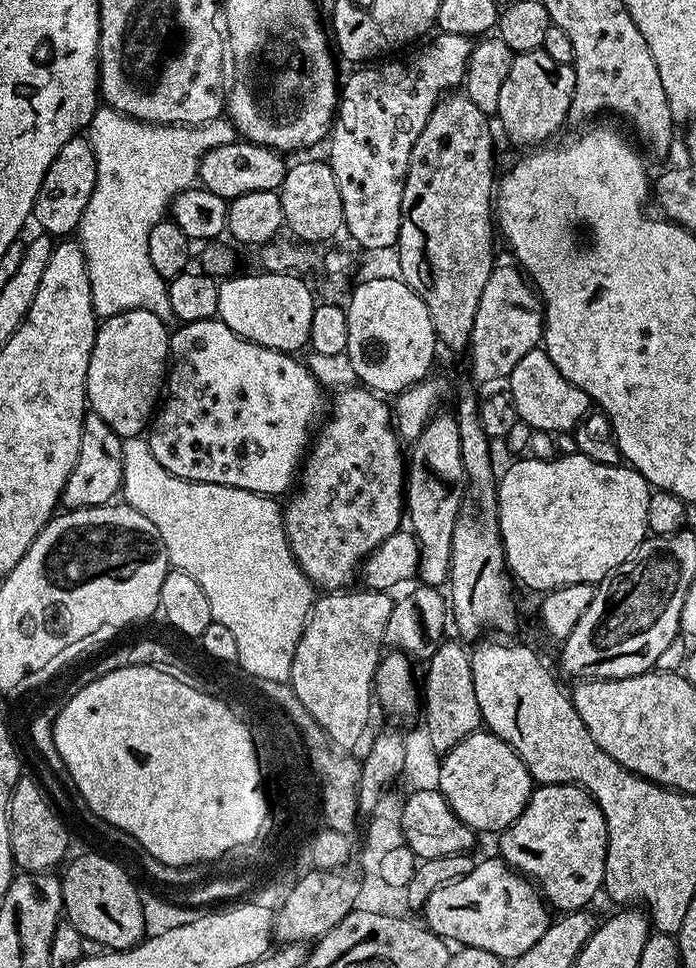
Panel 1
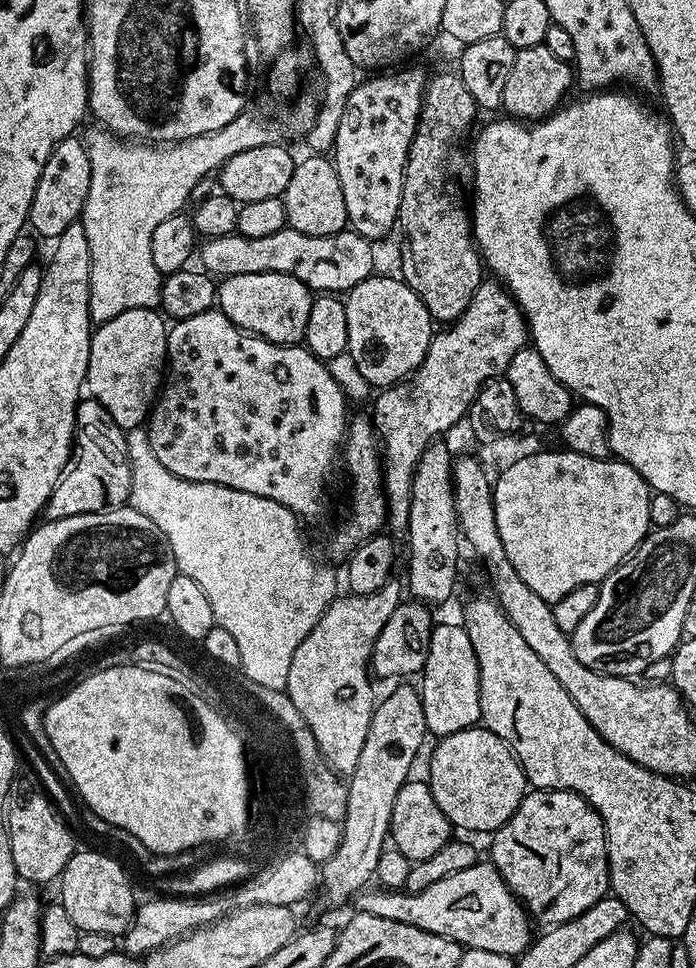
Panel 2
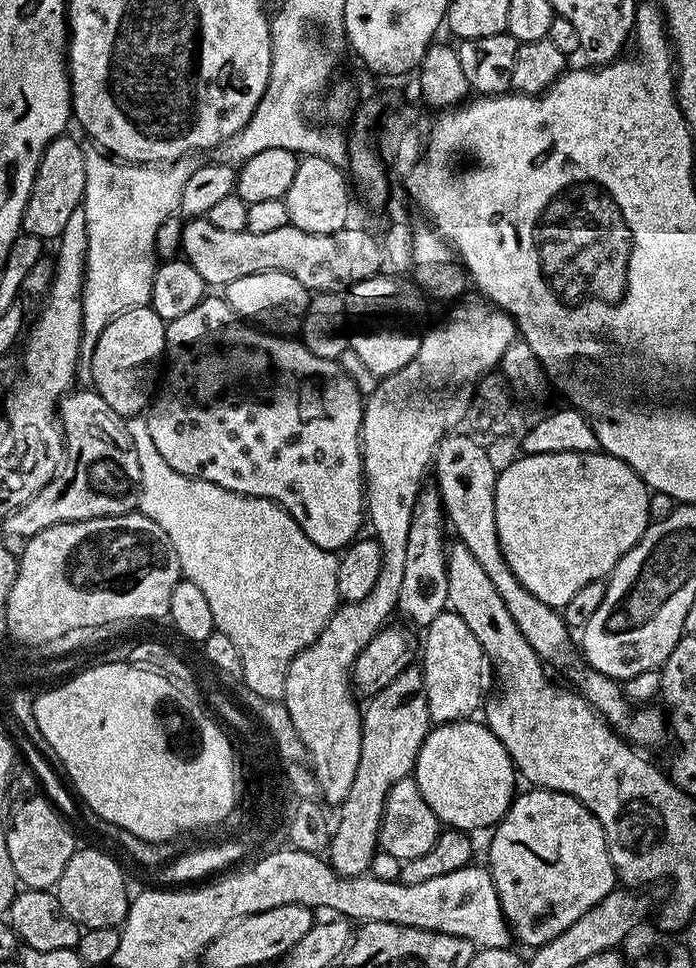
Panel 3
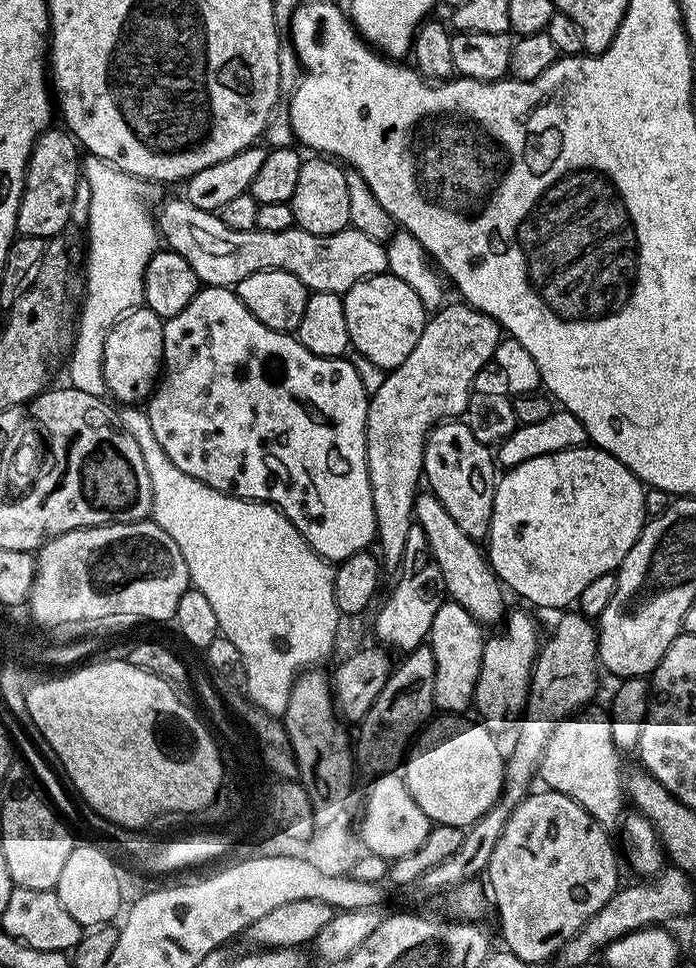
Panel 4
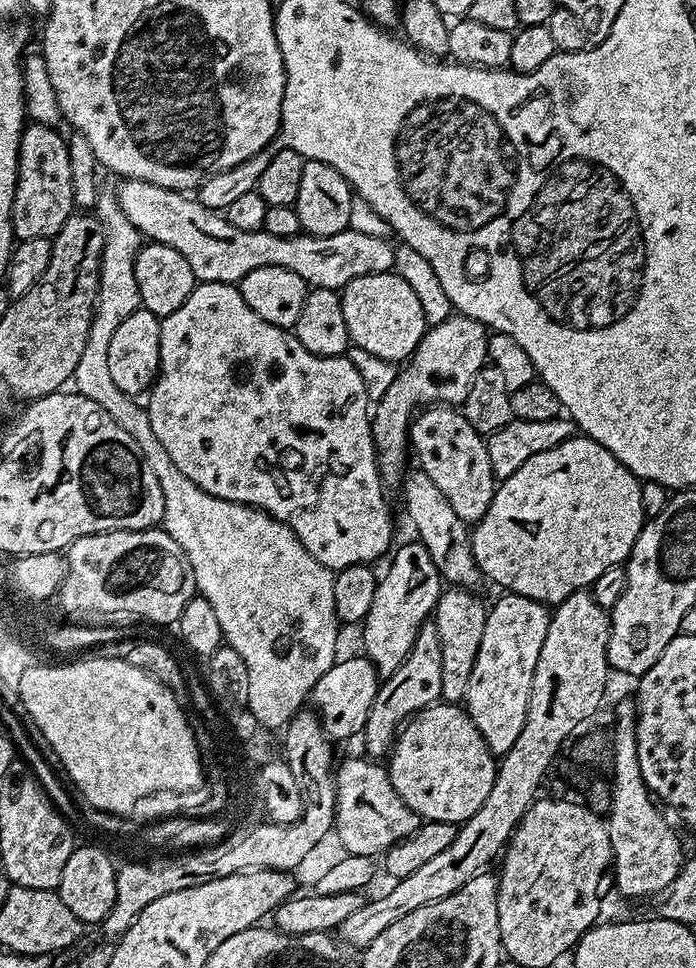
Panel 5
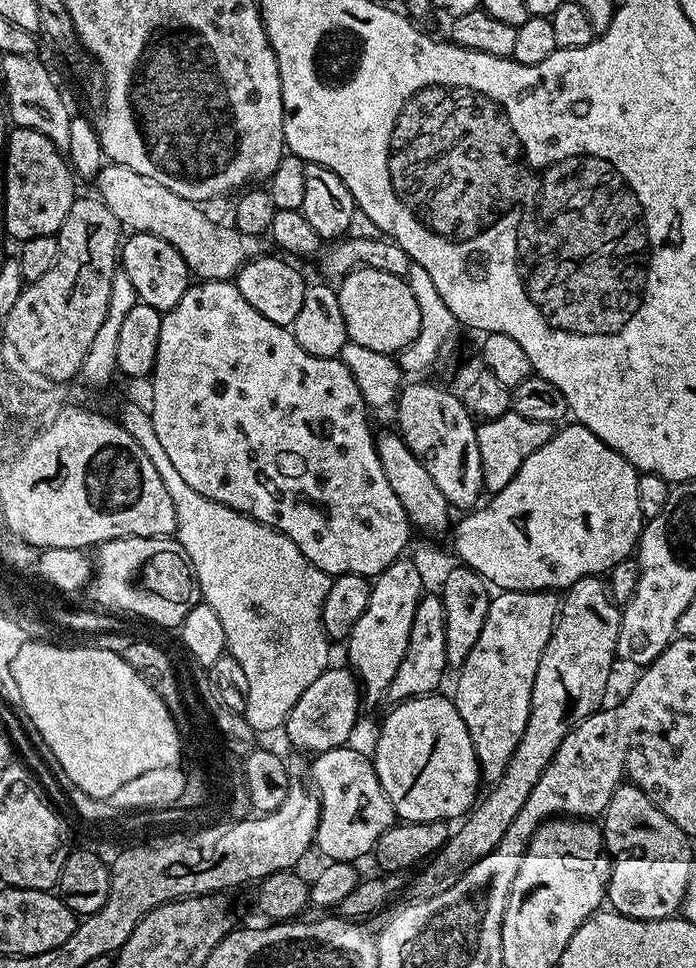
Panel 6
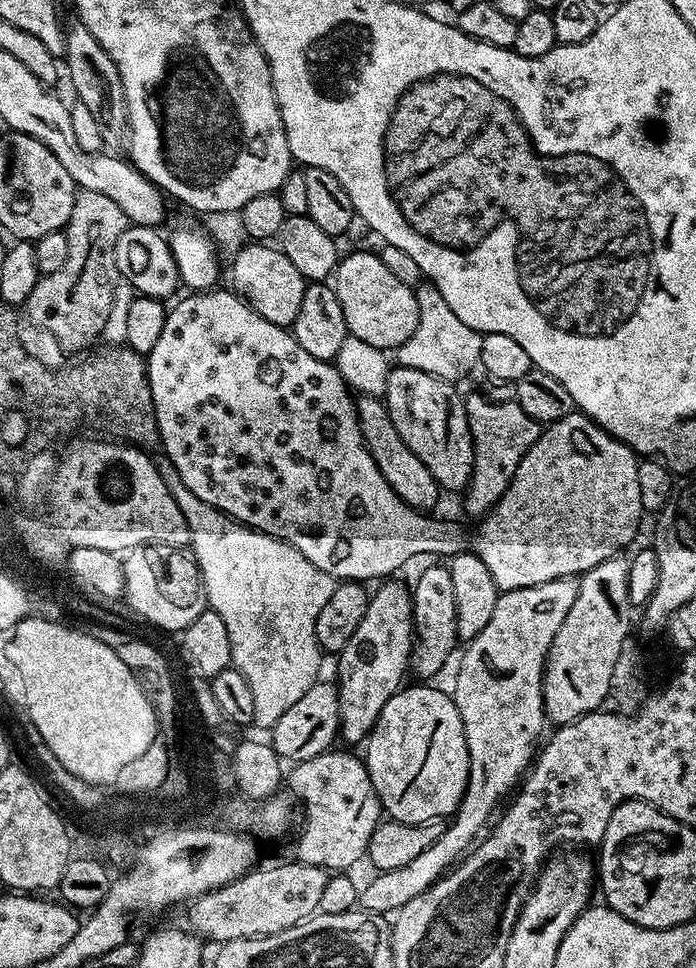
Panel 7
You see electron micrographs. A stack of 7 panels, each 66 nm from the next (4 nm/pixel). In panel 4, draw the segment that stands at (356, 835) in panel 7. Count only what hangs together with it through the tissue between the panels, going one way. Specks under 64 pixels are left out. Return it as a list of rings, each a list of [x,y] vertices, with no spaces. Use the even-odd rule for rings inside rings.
[[[399,771],[381,772],[368,788],[368,797],[364,800],[364,813],[360,816],[360,840],[364,843],[363,851],[373,856],[381,856],[389,862],[398,858],[406,858],[406,854],[414,854],[422,842],[426,842],[426,834],[430,834],[433,822],[418,802],[414,802],[414,794],[406,786],[403,775]]]

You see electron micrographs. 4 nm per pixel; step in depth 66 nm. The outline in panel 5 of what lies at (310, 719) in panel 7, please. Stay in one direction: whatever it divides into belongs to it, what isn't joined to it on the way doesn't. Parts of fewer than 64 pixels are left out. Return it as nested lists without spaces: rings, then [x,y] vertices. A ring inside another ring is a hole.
[[[359,655],[348,656],[345,660],[344,657],[337,659],[312,688],[311,707],[320,717],[324,733],[333,742],[348,740],[351,736],[359,737],[363,733],[366,718],[370,718],[370,706],[374,706],[374,698],[382,683],[382,678],[376,673],[376,668],[369,662],[367,655]]]

